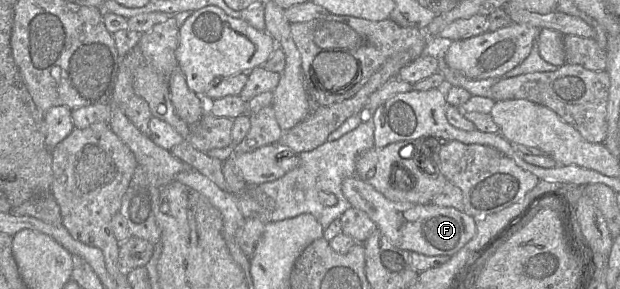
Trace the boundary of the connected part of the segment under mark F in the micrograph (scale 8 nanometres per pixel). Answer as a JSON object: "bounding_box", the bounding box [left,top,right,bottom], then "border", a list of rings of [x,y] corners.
{"bounding_box":[342,175,476,257],"border":[[[357,175],[343,181],[342,192],[352,207],[365,212],[394,246],[405,251],[451,257],[476,235],[476,220],[465,212],[432,203],[421,205],[391,201]]]}

